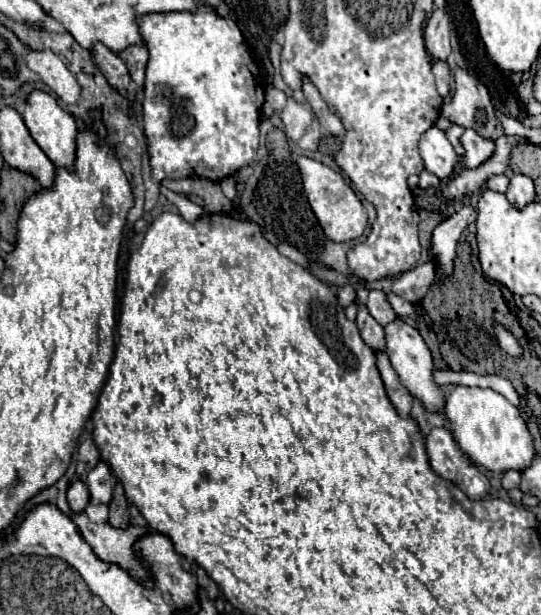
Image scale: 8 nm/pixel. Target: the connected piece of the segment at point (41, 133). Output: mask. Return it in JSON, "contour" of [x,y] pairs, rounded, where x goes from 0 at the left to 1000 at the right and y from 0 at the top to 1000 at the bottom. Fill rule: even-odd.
{"contour":[[[63,146],[52,153],[48,159],[48,172],[41,182],[41,195],[48,202],[48,208],[55,211],[63,231],[81,244],[81,250],[104,267],[104,270],[118,270],[118,273],[133,273],[137,267],[137,244],[140,244],[140,215],[144,215],[144,202],[140,195],[107,172],[104,159],[92,156],[81,146]]]}

